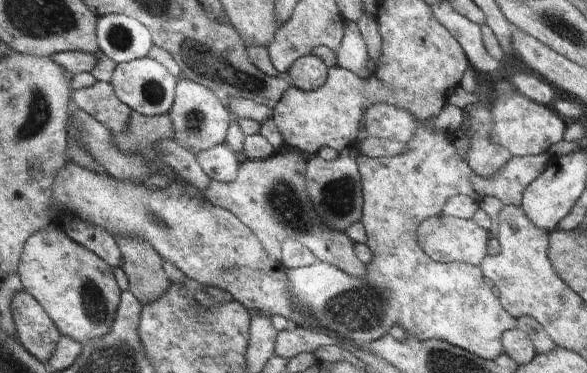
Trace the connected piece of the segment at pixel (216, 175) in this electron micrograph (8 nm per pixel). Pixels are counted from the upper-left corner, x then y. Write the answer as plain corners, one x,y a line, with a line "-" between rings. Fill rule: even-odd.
225,143
195,154
201,169
211,180
229,183
238,176
240,164
237,162
237,155

